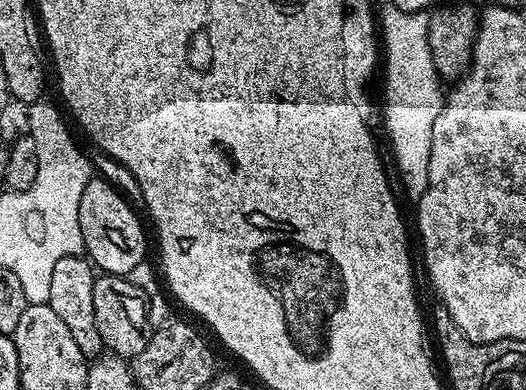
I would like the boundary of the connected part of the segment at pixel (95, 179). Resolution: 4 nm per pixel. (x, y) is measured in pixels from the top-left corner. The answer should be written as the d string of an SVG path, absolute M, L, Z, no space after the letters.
M94 175L86 183L82 191L82 199L78 202L78 227L82 227L82 239L84 240L84 253L93 266L101 274L113 277L128 277L138 267L138 263L146 260L148 245L144 242L144 225L140 222L138 214L132 210L132 205L111 185L103 181L100 175Z

